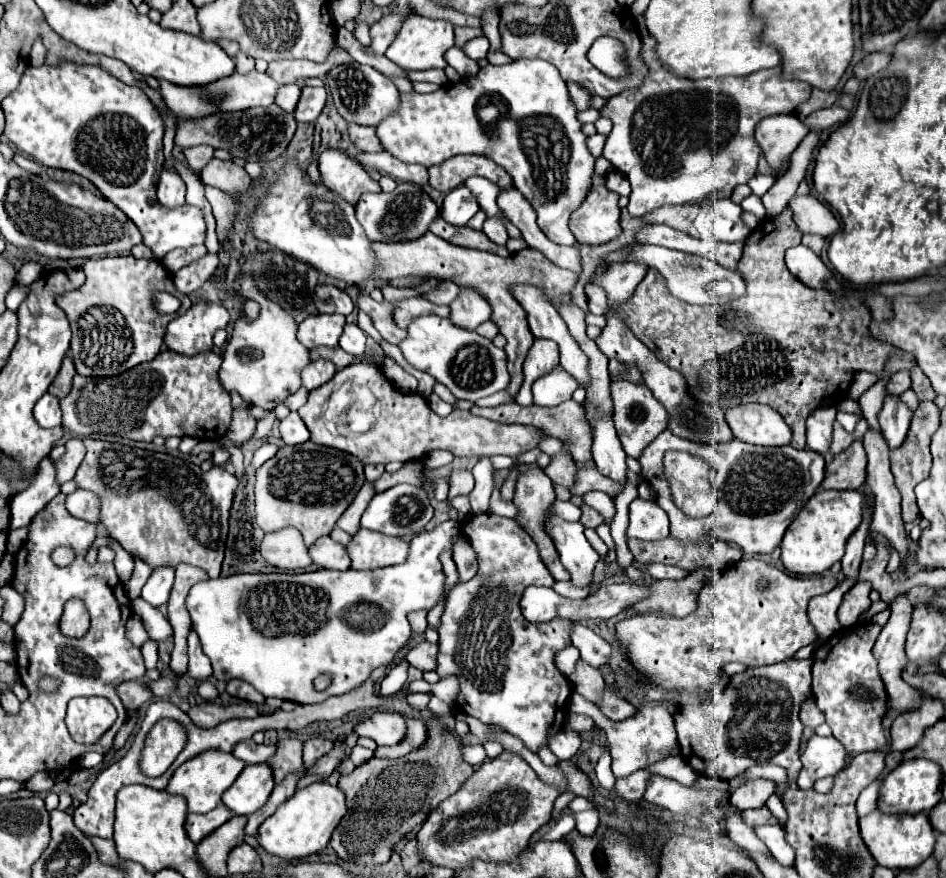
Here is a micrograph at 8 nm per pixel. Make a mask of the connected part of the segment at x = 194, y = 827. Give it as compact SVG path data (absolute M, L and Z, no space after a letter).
M219 804L213 812L207 812L207 814L189 814L187 816L187 834L195 844L199 844L203 840L203 836L217 830L229 818L233 818L233 812L225 804Z

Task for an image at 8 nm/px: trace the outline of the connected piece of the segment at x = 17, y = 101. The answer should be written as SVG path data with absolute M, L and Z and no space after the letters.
M61 60L57 66L43 64L39 68L27 66L19 86L1 102L5 114L5 136L27 156L43 166L69 170L91 180L107 200L111 200L119 210L123 210L143 234L143 244L151 248L157 258L163 258L175 248L189 248L203 244L205 222L197 206L167 208L157 202L155 184L159 170L165 162L163 158L163 124L157 116L155 106L145 96L139 86L127 86L99 66L73 64Z

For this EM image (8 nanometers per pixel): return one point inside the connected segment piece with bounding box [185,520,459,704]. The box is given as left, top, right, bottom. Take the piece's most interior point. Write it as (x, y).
(278, 632)

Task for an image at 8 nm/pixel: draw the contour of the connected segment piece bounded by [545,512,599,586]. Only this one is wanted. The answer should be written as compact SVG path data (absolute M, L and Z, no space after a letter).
M551 512L545 518L545 532L553 540L563 566L571 572L573 584L589 586L599 554L587 542L585 526L581 522L567 522Z

